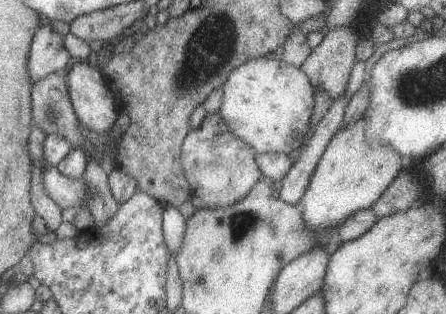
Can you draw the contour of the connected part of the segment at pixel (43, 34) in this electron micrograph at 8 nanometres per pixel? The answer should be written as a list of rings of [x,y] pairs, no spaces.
[[[50,24],[42,25],[36,29],[30,45],[28,76],[34,83],[36,80],[46,78],[48,74],[62,73],[71,57],[64,46],[63,36]]]

